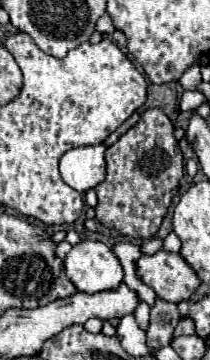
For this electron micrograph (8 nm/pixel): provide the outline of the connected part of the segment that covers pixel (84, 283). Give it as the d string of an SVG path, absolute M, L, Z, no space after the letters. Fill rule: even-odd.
M82 239L70 249L64 257L64 271L76 289L84 293L98 293L118 287L124 277L112 249L90 239Z

